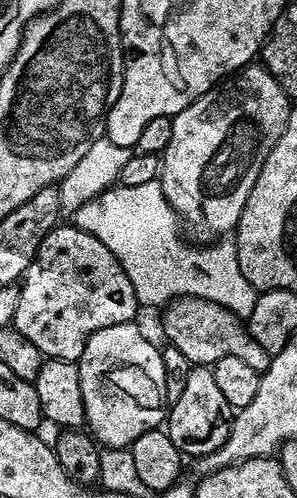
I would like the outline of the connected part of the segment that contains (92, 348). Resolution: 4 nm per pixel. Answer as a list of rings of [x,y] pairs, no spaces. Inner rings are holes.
[[[132,321],[99,328],[99,332],[87,339],[81,357],[76,361],[79,389],[83,392],[85,426],[88,433],[105,448],[128,448],[135,440],[139,440],[139,436],[143,436],[143,432],[158,429],[167,418],[163,356],[158,343],[153,343],[137,325],[136,321]]]

